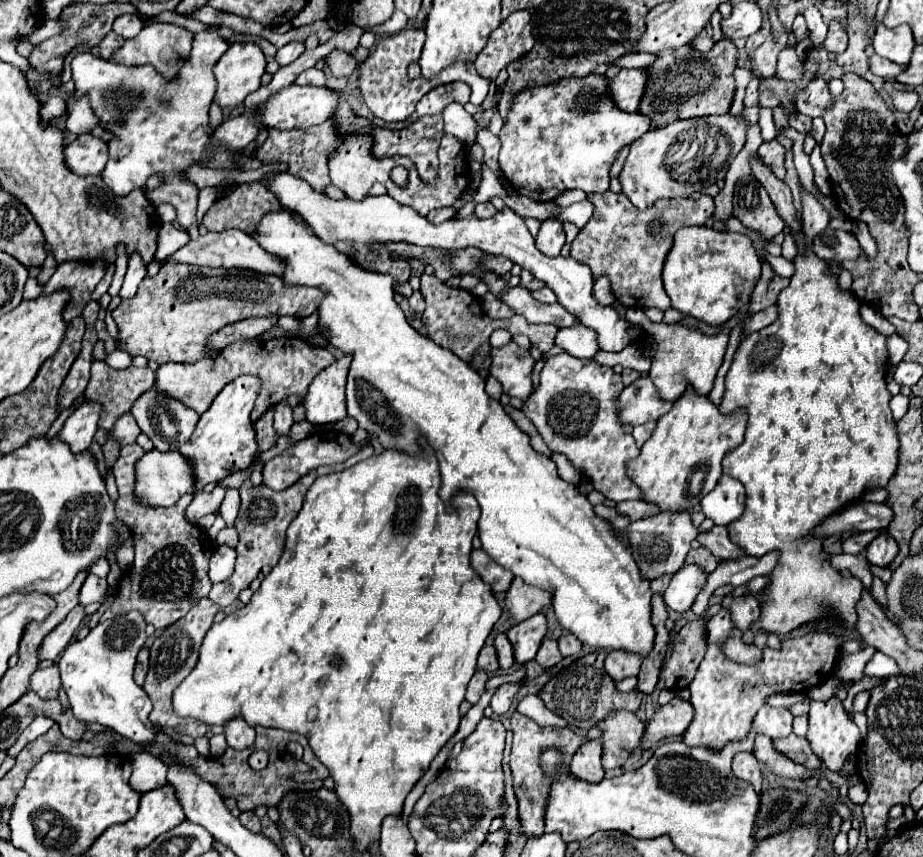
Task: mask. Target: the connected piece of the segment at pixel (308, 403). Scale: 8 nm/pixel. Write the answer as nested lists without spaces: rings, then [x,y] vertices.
[[[343,355],[321,371],[309,385],[309,393],[303,403],[309,423],[325,425],[345,419],[345,383],[351,359],[353,355]]]

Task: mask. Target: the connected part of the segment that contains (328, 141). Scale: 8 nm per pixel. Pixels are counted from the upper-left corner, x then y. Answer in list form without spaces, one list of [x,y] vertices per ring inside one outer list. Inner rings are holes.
[[[329,119],[321,125],[307,127],[307,129],[291,129],[291,131],[281,131],[281,129],[269,129],[269,137],[263,143],[263,147],[257,149],[257,157],[261,165],[271,165],[271,163],[285,163],[287,173],[305,179],[317,193],[325,193],[325,187],[331,183],[329,179],[329,155],[337,151],[341,145],[341,135],[337,135],[337,123],[335,119]]]

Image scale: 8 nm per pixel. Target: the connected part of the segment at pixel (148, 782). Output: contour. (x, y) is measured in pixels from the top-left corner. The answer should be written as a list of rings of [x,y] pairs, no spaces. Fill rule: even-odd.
[[[141,751],[131,755],[131,765],[133,765],[133,775],[131,775],[133,789],[145,793],[145,791],[167,785],[169,767],[161,759],[153,757],[151,753]]]

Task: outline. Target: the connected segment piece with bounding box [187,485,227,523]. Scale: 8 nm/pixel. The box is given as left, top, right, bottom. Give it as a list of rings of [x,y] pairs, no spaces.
[[[215,485],[215,489],[213,489],[211,493],[197,491],[197,493],[193,495],[191,505],[187,507],[187,517],[189,517],[189,521],[195,523],[195,521],[199,521],[203,515],[215,513],[215,511],[219,509],[223,497],[225,497],[225,491],[227,491],[227,487],[223,487],[223,485]]]

